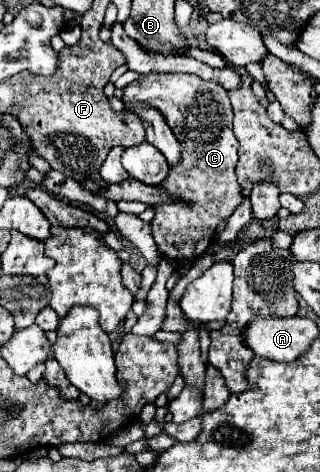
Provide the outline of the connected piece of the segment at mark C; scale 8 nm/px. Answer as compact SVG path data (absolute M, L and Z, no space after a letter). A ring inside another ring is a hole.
M145 74L141 80L129 84L123 88L123 102L127 106L135 106L139 102L151 104L153 108L159 108L171 126L175 138L181 144L181 158L177 164L171 166L169 176L159 184L173 202L169 204L157 204L155 208L155 218L151 222L153 228L153 238L155 244L161 252L161 256L169 260L197 260L201 258L207 248L211 246L215 238L215 230L221 222L225 222L233 210L243 202L241 186L237 184L235 178L235 164L237 164L237 150L239 142L233 134L233 124L231 124L231 102L227 96L227 90L221 88L219 84L205 82L199 76L191 74Z

